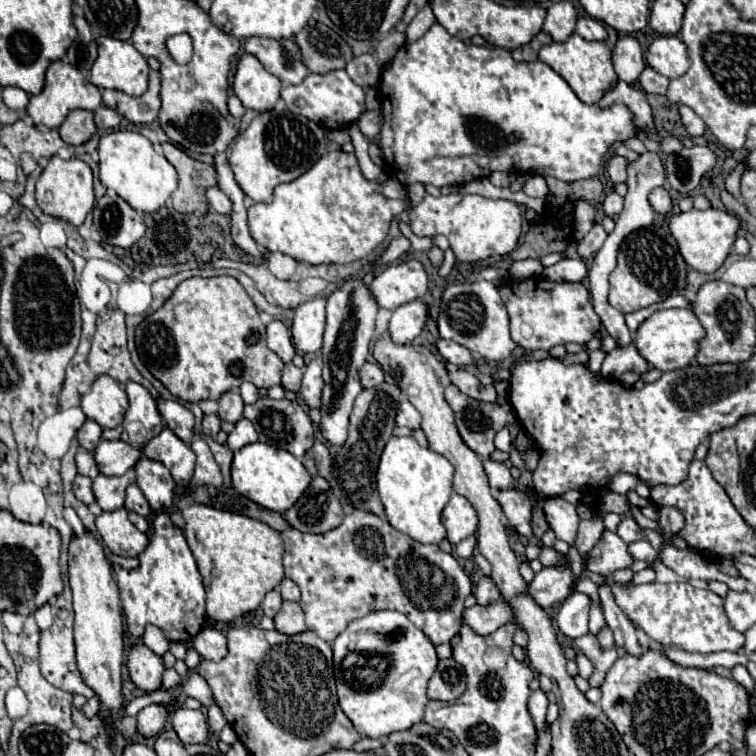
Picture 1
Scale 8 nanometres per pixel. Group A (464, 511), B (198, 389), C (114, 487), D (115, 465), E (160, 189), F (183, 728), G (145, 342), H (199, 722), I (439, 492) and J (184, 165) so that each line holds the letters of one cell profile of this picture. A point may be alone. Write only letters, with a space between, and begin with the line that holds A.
A
B G
C
D
E
F H
I
J

